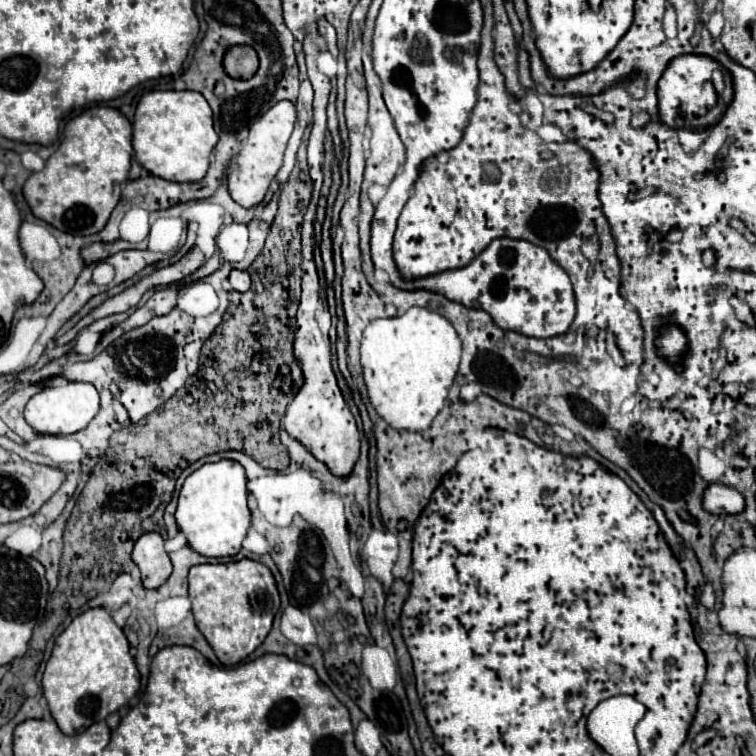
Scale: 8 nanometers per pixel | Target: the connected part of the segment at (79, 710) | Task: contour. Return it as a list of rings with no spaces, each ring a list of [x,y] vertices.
[[[90,608],[82,612],[56,638],[42,676],[42,688],[52,718],[68,736],[84,732],[136,696],[140,690],[140,672],[130,656],[130,644],[124,630],[116,626],[108,610]]]

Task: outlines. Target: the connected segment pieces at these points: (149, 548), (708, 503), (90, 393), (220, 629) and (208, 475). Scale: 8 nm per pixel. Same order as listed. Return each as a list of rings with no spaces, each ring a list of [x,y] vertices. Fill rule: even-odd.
[[[146,532],[136,540],[132,560],[142,572],[144,588],[162,586],[172,574],[172,564],[164,550],[164,540],[158,532]]]
[[[710,484],[704,490],[702,496],[702,506],[706,512],[716,514],[716,516],[726,516],[726,514],[740,514],[744,510],[744,498],[740,492],[736,492],[730,486],[724,484]]]
[[[68,380],[68,384],[60,388],[46,388],[40,390],[36,396],[30,398],[24,410],[26,422],[38,432],[38,434],[74,434],[90,424],[90,420],[96,416],[100,408],[100,396],[92,384]]]
[[[248,558],[234,560],[228,564],[192,566],[188,574],[188,594],[192,600],[192,612],[196,618],[196,626],[200,628],[200,632],[204,634],[204,638],[216,652],[216,658],[224,666],[240,664],[244,658],[248,658],[248,654],[252,654],[262,644],[262,640],[268,636],[272,628],[274,614],[280,608],[280,596],[272,572],[264,564],[256,560],[248,560]]]
[[[218,460],[194,470],[178,498],[176,524],[184,532],[188,546],[206,558],[236,556],[242,548],[242,540],[250,528],[250,510],[246,506],[246,474],[234,460]]]

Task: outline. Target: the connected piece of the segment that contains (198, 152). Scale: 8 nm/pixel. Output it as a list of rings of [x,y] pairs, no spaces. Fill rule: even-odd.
[[[148,92],[140,98],[134,114],[132,146],[136,160],[150,174],[170,182],[196,182],[208,172],[208,158],[218,142],[212,110],[200,92]]]

